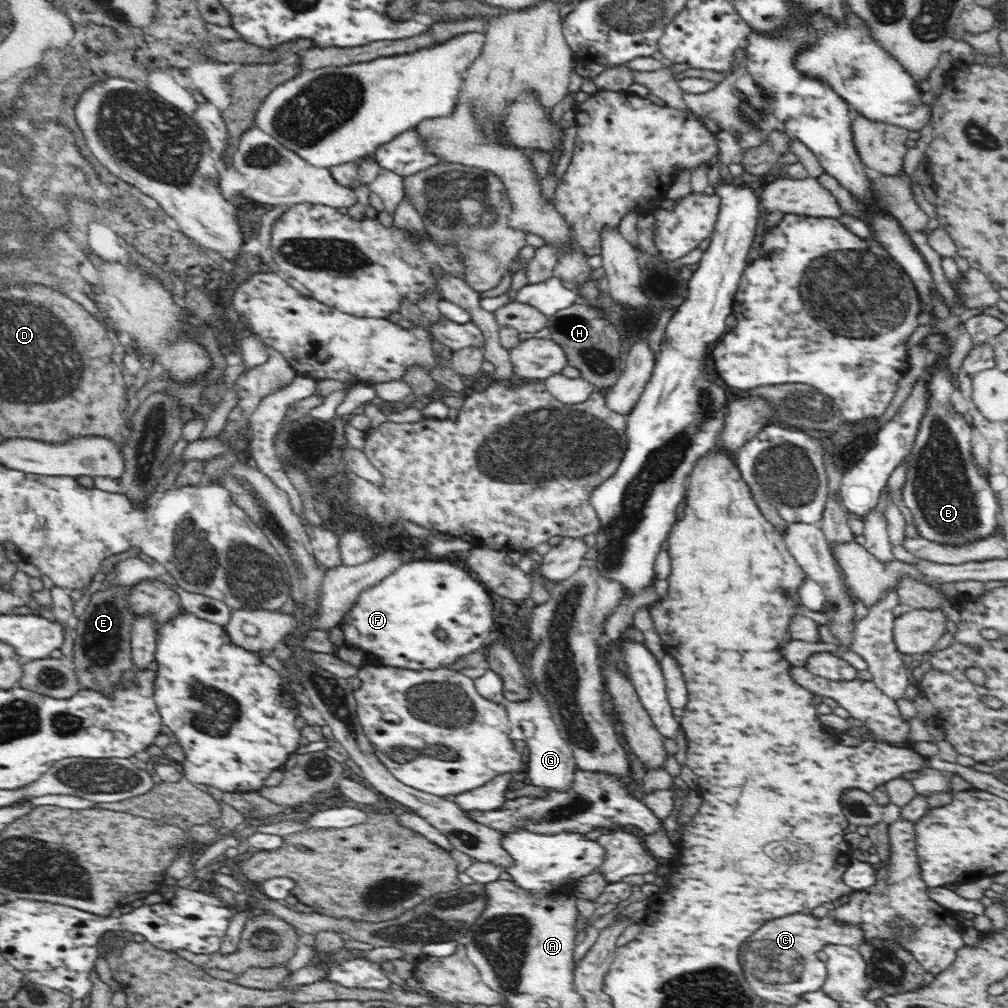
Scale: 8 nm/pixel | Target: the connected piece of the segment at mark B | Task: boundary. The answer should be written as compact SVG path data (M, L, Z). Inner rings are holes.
M936 333L926 336L921 342L932 356L926 377L930 398L914 447L904 460L907 478L902 488L902 502L910 508L920 538L944 546L962 546L997 533L996 518L1000 516L998 495L974 465L971 449L974 423L966 421L966 416L960 417L950 403L959 382L952 380L945 369L950 338L946 333Z

